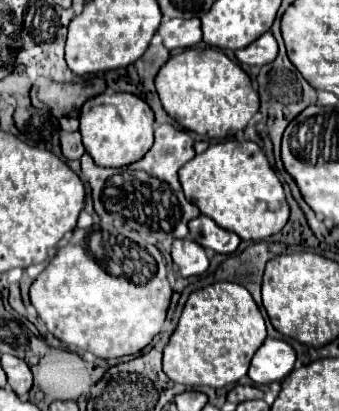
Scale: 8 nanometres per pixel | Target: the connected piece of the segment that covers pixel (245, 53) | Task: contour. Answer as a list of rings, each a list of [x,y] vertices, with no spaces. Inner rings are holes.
[[[265,32],[261,38],[257,38],[257,42],[249,44],[249,48],[237,50],[235,56],[241,64],[265,66],[265,64],[273,62],[273,58],[277,58],[277,42],[271,32]]]

